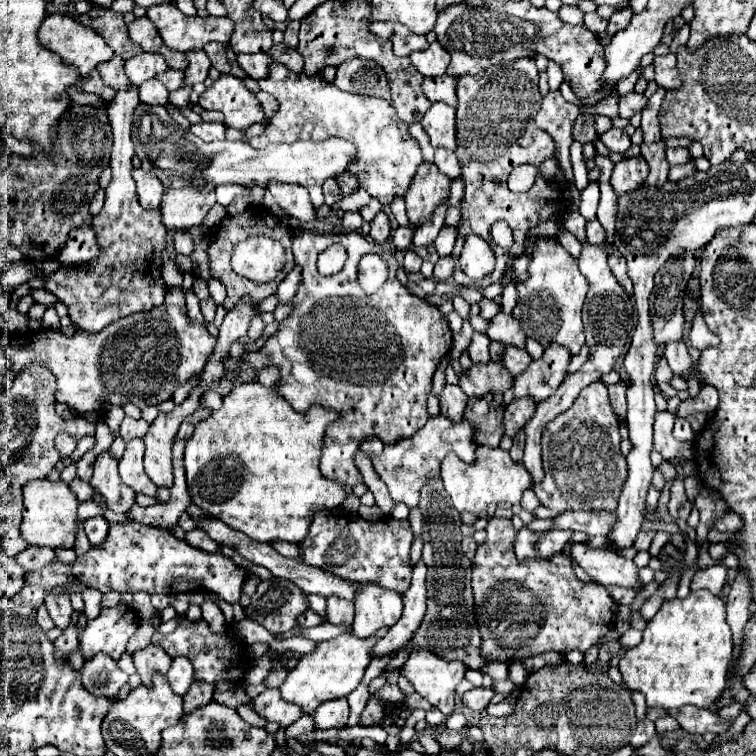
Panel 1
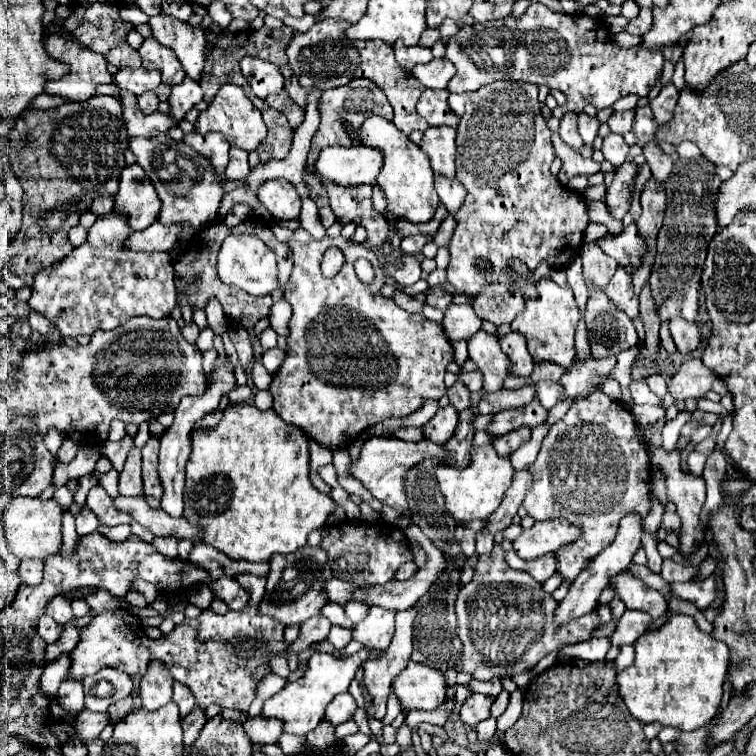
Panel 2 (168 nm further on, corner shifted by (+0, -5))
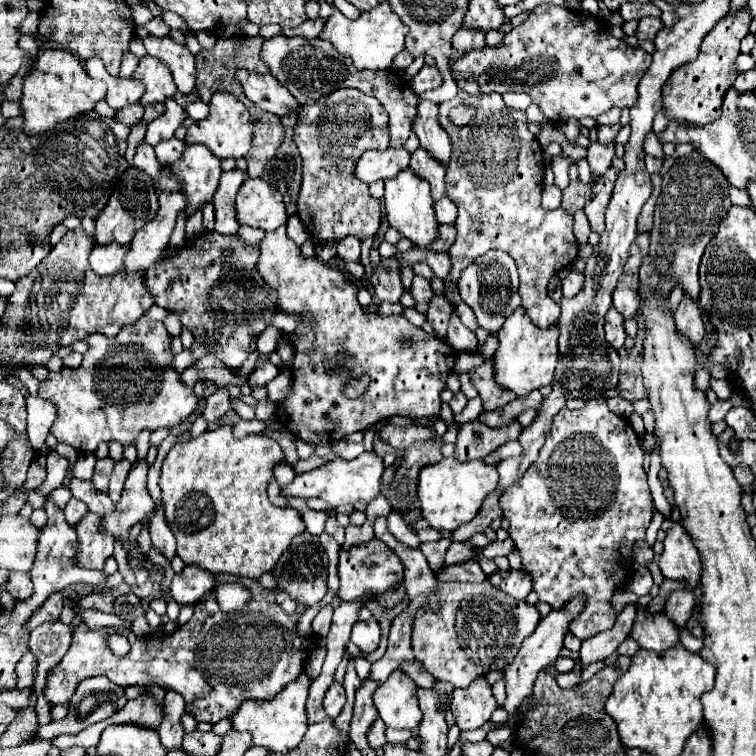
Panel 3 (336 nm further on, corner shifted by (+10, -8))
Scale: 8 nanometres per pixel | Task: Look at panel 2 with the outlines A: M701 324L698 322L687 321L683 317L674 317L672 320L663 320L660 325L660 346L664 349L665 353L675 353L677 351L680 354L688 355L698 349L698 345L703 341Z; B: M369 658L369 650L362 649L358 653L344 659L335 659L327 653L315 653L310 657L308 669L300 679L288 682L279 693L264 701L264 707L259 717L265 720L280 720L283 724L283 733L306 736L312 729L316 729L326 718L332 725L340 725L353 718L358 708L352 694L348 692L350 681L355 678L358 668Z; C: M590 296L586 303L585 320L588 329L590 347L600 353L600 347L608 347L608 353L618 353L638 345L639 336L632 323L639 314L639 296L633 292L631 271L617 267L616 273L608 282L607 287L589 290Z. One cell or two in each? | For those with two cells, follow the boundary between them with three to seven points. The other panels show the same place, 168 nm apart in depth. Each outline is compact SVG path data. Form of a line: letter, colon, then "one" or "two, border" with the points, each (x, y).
A: two, border (669, 320), (669, 332), (677, 350)
B: two, border (347, 692), (340, 692), (326, 706), (324, 714), (326, 717)
C: two, border (603, 290), (604, 294), (632, 319)

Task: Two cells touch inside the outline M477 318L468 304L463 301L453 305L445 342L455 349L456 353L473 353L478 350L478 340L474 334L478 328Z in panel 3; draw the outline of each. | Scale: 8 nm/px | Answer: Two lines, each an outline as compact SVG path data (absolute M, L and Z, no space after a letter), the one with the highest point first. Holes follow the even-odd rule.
M463 301L453 305L453 313L456 313L462 325L466 326L466 328L475 331L479 326L477 323L476 315L471 311L471 308L468 304Z
M451 313L445 342L455 349L456 353L473 353L478 350L478 340L475 332L462 325L456 313Z

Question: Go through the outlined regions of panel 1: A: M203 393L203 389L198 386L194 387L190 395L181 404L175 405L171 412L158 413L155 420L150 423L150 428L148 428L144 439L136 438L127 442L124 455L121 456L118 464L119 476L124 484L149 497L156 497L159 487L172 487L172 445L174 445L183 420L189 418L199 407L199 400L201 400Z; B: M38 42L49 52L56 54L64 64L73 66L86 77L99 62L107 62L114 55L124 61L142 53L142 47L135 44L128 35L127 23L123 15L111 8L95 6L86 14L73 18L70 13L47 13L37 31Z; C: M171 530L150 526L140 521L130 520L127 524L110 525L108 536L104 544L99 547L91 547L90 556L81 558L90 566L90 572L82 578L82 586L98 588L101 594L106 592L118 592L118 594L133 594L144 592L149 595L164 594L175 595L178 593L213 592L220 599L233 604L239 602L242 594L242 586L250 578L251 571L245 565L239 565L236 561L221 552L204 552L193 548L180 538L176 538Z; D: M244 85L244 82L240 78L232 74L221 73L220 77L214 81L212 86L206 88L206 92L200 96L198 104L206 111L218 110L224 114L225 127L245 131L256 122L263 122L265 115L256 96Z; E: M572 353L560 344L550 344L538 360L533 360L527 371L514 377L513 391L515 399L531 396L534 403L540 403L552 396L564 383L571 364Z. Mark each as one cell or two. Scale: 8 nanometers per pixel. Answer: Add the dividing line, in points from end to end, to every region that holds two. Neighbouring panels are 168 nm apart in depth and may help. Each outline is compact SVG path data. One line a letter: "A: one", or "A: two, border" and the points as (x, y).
A: two, border (143, 439), (143, 469), (151, 481), (159, 486)
B: two, border (78, 18), (82, 23), (91, 27), (105, 41), (114, 54)
C: one
D: one
E: one

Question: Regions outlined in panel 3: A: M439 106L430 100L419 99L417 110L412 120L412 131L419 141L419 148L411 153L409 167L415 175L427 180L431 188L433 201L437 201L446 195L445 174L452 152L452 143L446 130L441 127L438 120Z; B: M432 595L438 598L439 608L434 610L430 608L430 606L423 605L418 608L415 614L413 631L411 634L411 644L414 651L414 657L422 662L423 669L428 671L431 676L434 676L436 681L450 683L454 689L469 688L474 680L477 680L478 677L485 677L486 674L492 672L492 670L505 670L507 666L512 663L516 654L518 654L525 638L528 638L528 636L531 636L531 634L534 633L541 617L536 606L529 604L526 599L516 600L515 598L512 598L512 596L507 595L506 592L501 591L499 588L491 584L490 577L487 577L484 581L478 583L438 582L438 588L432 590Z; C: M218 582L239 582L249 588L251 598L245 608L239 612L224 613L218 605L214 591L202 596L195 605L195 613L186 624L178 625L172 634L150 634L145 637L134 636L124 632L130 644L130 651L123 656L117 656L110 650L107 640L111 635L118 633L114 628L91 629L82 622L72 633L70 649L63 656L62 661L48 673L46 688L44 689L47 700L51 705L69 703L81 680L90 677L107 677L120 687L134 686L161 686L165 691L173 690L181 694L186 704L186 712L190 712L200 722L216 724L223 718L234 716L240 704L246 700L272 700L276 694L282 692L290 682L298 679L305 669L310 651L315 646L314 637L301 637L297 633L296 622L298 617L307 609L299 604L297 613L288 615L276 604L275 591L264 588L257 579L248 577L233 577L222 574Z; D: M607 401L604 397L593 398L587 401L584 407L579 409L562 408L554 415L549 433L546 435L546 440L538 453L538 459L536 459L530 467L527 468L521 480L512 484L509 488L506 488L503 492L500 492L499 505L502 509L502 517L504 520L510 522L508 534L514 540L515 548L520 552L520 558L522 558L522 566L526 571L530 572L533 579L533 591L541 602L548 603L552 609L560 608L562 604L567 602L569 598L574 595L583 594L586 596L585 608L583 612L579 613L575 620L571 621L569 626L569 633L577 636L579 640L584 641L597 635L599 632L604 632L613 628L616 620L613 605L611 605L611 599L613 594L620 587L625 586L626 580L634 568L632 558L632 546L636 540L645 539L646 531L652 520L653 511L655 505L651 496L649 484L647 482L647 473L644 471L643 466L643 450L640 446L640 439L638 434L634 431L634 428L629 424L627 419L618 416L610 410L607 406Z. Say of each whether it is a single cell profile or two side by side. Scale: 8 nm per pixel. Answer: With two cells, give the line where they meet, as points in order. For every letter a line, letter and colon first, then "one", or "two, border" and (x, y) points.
A: two, border (420, 146), (433, 158), (446, 166)
B: one
C: one
D: one

